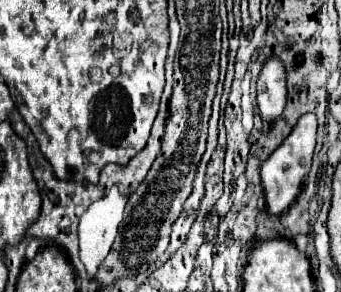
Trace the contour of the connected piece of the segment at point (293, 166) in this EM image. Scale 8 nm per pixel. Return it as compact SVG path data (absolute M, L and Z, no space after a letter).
M303 114L299 122L295 124L293 132L285 142L263 162L261 166L261 182L265 188L265 198L267 198L267 212L271 216L283 214L293 200L301 192L301 182L307 176L311 168L311 158L313 158L313 148L315 148L315 138L317 138L317 120L315 114Z

